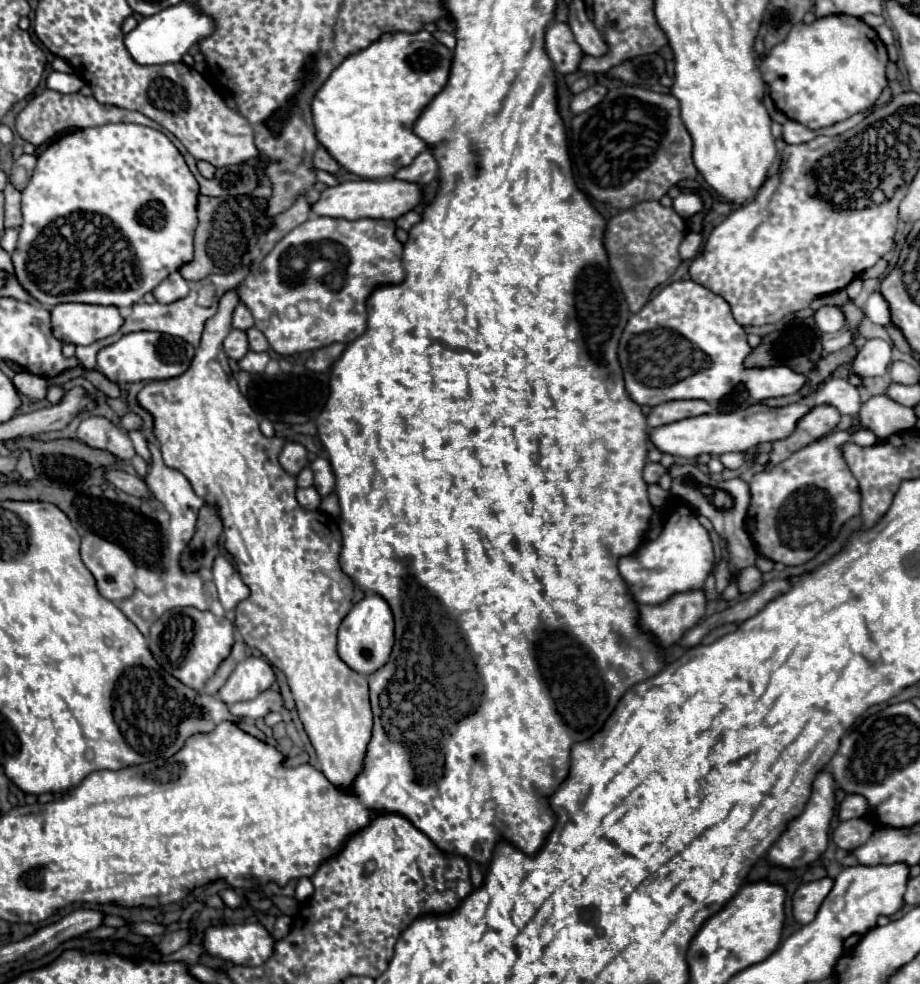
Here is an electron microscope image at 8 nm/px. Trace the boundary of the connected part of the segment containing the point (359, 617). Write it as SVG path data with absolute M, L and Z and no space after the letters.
M367 594L363 600L353 604L349 614L343 618L337 632L339 658L359 674L373 674L379 670L393 648L393 614L387 600L379 594Z

